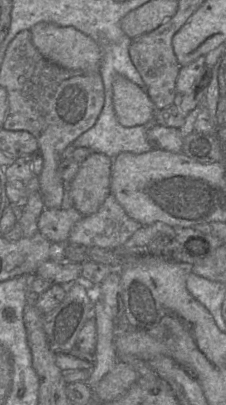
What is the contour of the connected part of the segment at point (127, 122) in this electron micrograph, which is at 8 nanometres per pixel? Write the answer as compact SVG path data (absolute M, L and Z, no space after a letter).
M122 75L113 81L113 107L124 127L148 124L155 120L157 111L147 92Z

